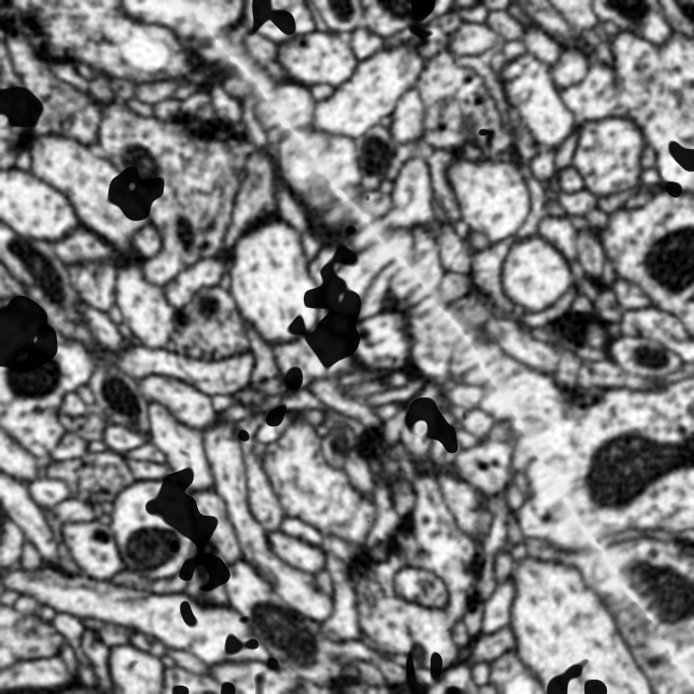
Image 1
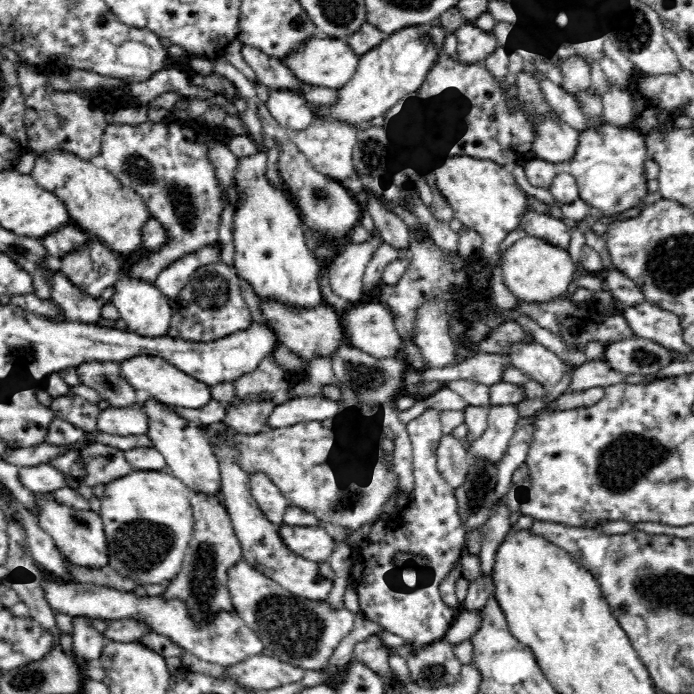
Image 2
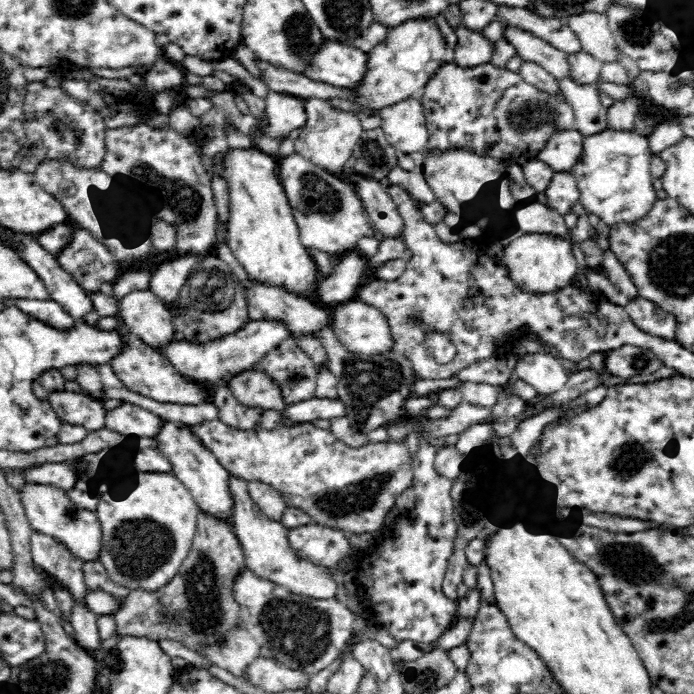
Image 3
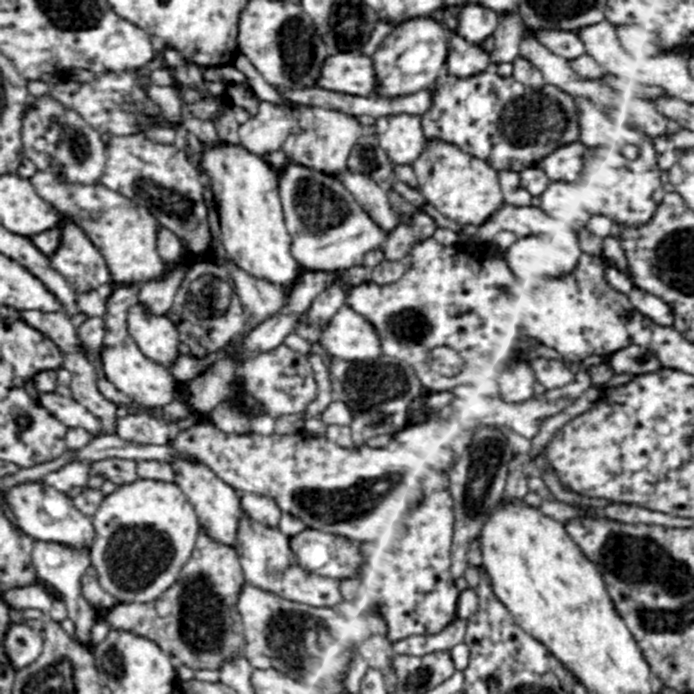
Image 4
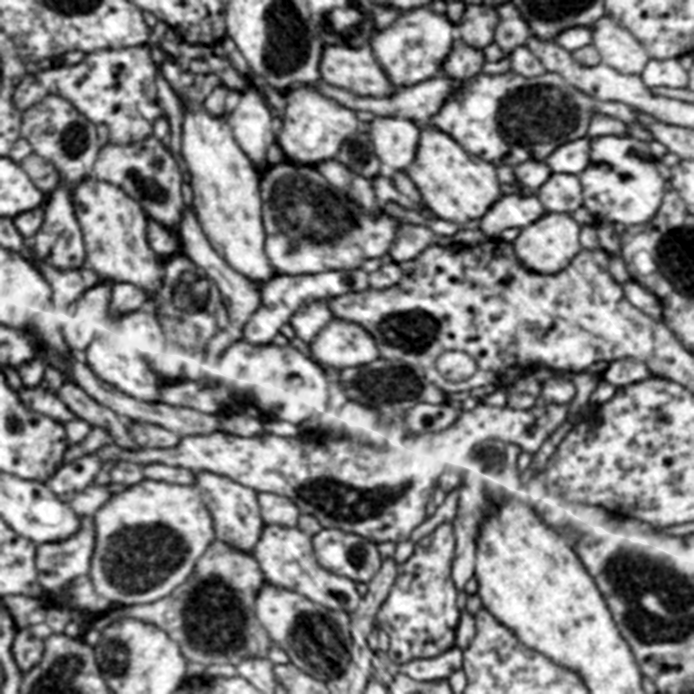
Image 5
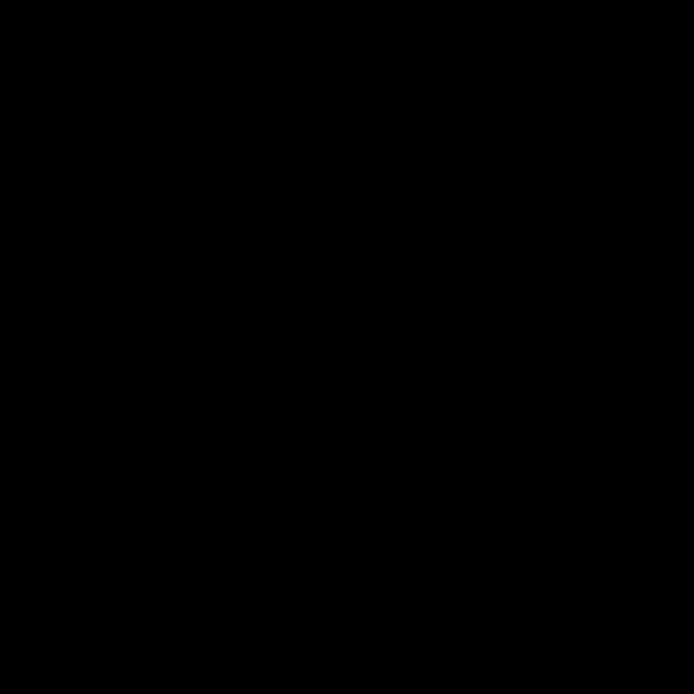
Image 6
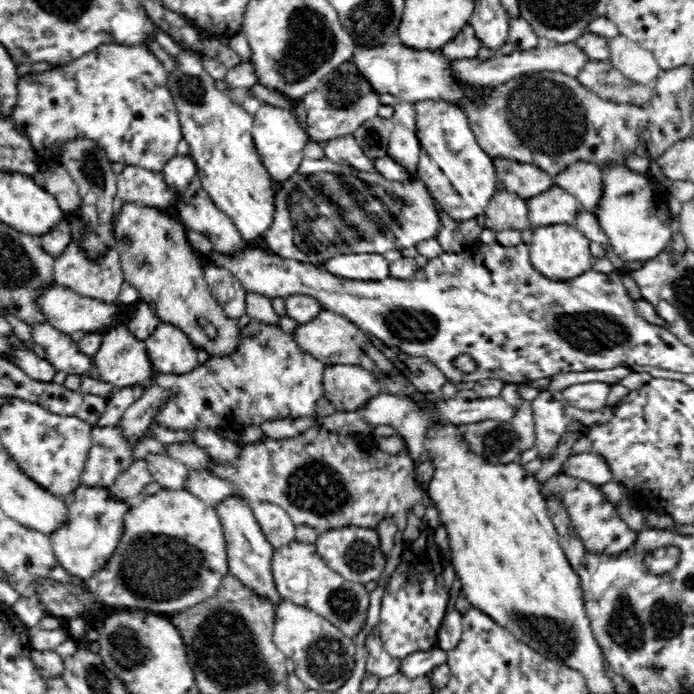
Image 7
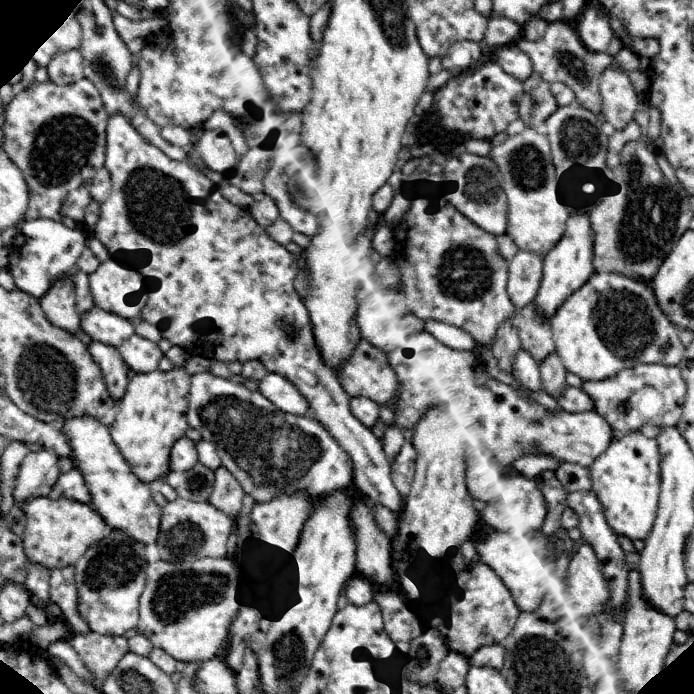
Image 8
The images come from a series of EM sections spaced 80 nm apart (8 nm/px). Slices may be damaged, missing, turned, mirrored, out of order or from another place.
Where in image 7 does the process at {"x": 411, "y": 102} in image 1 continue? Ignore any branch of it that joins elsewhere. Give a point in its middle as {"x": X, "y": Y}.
{"x": 404, "y": 146}

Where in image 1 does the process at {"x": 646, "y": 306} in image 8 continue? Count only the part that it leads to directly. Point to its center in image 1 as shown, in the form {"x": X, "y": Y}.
{"x": 153, "y": 521}

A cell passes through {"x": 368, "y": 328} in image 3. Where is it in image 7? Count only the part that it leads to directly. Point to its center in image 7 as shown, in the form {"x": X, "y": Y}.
{"x": 333, "y": 340}

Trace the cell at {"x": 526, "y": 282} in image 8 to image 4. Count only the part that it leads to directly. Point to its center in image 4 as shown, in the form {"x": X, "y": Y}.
{"x": 262, "y": 509}

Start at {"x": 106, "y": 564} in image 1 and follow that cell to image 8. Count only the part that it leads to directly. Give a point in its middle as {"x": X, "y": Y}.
{"x": 663, "y": 577}

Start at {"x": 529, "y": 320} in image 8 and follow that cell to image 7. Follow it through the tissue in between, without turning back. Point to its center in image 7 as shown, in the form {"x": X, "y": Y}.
{"x": 211, "y": 490}

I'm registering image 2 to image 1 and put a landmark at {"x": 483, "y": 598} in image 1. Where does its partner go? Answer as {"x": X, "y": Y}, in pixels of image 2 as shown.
{"x": 472, "y": 571}

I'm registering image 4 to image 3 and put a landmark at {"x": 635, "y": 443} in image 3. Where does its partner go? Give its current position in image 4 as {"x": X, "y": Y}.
{"x": 638, "y": 437}

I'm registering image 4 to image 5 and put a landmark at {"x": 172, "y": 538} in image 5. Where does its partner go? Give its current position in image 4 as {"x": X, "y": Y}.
{"x": 165, "y": 540}

